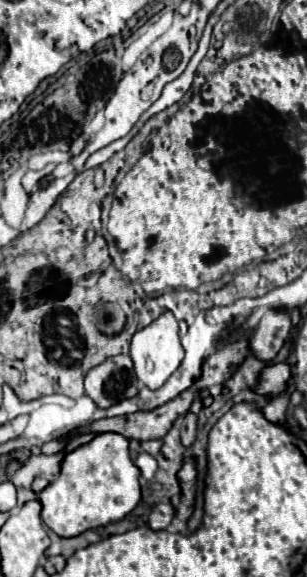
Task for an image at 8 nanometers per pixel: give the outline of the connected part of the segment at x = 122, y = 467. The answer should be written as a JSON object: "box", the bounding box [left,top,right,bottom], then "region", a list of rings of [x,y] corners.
{"box":[39,433,141,537],"region":[[[101,433],[93,441],[77,447],[75,451],[69,451],[61,463],[61,473],[57,481],[53,481],[49,487],[45,487],[39,493],[41,499],[41,517],[45,525],[55,531],[59,537],[77,537],[87,529],[105,527],[111,521],[123,519],[127,513],[135,509],[135,505],[141,499],[141,487],[139,487],[139,469],[133,465],[129,457],[129,441],[119,433]]]}

